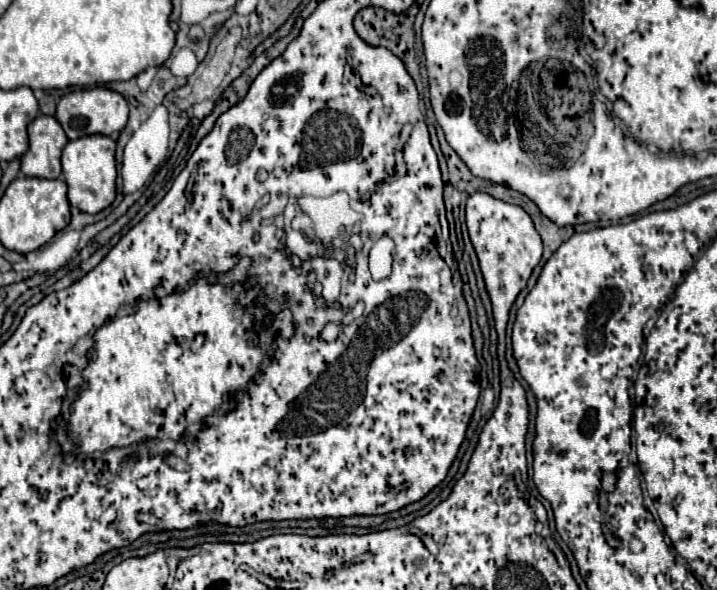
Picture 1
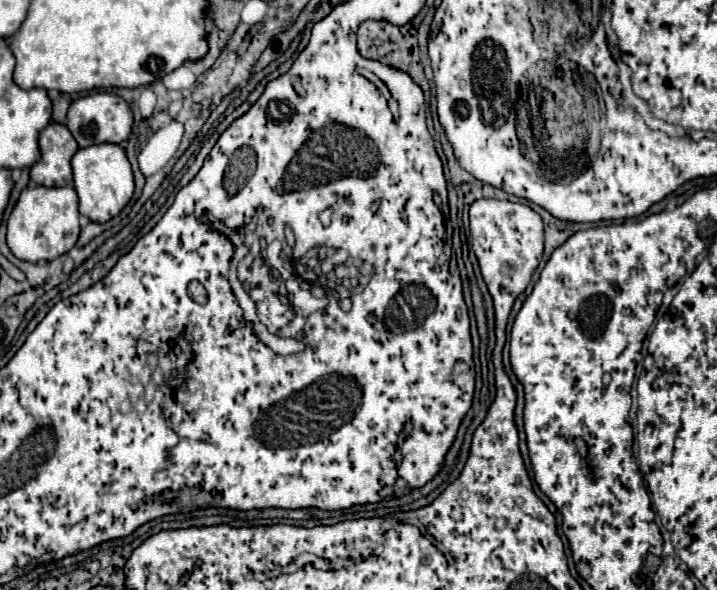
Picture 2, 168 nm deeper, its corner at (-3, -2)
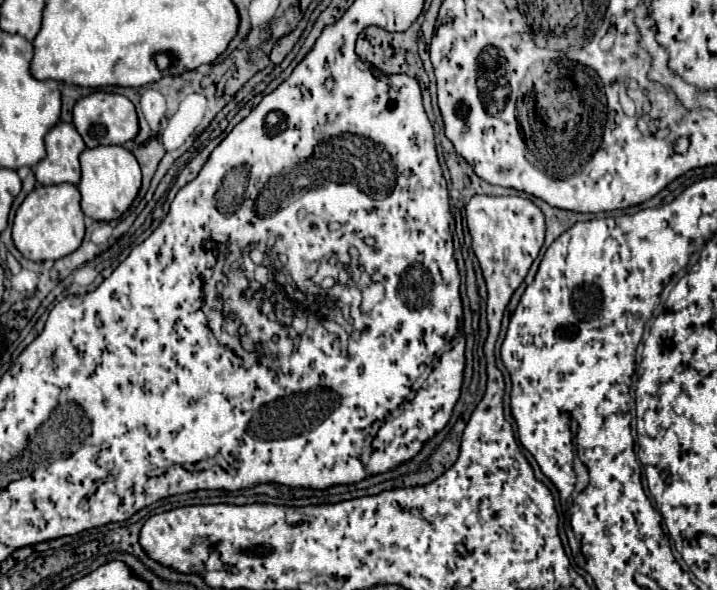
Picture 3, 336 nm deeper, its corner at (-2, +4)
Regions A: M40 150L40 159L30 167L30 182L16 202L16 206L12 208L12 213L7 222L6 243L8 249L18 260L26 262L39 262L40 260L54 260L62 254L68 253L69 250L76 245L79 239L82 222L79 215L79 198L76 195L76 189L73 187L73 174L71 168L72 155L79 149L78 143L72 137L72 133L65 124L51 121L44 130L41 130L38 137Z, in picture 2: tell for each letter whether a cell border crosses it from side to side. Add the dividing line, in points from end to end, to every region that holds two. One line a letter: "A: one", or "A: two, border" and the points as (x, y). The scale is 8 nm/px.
A: two, border (31, 184), (45, 185), (47, 187), (71, 184)

